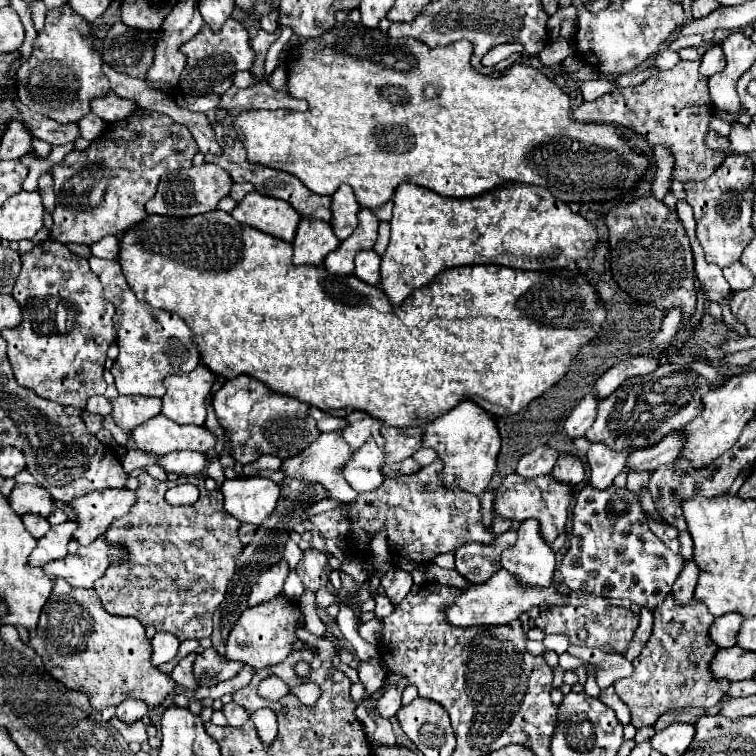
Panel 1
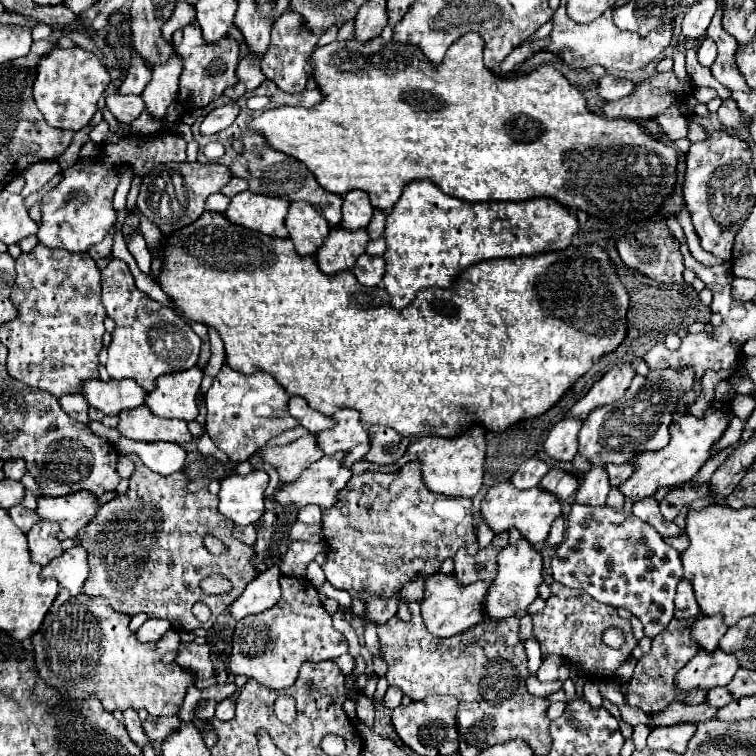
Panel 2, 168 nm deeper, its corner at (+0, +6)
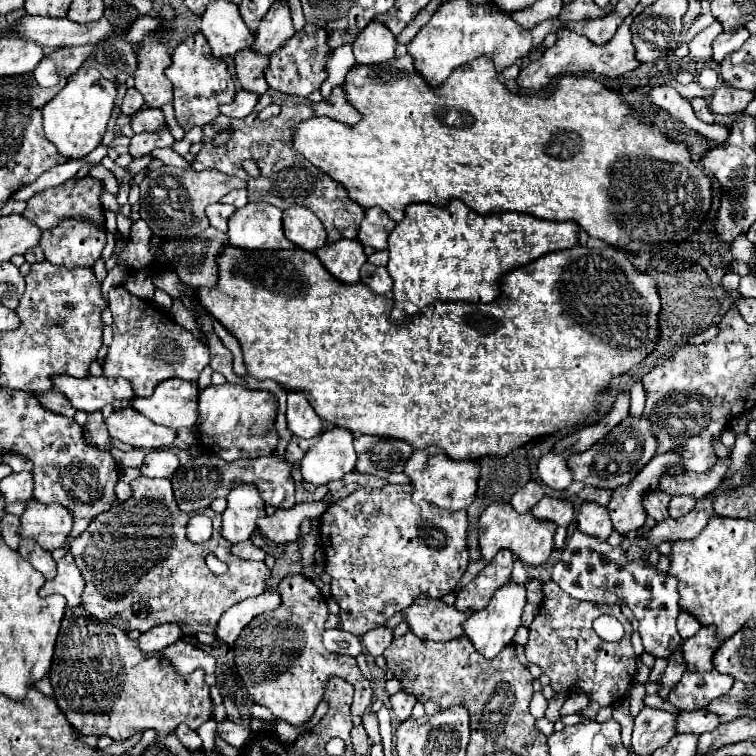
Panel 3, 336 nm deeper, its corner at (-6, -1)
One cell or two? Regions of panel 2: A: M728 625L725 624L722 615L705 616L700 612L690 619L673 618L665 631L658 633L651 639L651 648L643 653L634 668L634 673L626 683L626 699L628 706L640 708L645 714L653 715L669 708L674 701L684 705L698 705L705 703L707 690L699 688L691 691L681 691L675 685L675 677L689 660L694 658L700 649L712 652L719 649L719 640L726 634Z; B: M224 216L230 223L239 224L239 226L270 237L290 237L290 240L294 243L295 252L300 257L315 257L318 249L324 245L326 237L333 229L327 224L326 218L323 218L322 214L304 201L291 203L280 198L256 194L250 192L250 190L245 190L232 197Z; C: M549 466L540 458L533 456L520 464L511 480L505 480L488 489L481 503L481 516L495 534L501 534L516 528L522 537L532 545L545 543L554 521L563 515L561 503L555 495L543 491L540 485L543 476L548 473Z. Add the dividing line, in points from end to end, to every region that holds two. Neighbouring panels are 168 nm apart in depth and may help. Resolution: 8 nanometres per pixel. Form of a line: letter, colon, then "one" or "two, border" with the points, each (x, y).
A: two, border (704, 616), (697, 618), (691, 624), (690, 629), (691, 637), (701, 648)
B: two, border (290, 202), (284, 221), (289, 236)
C: two, border (511, 480), (510, 482), (520, 489), (539, 485)

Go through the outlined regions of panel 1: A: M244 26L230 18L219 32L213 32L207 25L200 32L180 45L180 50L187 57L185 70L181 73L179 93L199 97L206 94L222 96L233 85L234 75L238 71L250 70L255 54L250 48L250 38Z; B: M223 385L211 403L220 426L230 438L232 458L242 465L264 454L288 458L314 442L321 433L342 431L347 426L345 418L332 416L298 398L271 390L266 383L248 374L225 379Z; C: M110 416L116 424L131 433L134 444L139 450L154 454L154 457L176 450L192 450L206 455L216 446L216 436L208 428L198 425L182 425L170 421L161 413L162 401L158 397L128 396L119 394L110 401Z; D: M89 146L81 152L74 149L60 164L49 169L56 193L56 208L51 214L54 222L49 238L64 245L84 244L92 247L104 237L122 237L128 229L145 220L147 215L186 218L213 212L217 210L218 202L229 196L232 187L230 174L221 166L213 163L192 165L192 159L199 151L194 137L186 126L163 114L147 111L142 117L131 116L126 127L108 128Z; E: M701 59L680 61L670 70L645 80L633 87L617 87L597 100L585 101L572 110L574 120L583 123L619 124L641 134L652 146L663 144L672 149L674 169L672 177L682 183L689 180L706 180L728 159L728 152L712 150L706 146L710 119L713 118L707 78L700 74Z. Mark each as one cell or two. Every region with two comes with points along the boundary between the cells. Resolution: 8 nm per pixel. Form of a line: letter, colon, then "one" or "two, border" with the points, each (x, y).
A: one
B: two, border (311, 406), (308, 413), (314, 420), (314, 425), (320, 433)
C: two, border (160, 413), (154, 414), (139, 425), (136, 425), (131, 432)
D: two, border (193, 165), (170, 170), (157, 181), (154, 193), (144, 204), (144, 211), (147, 214)
E: one

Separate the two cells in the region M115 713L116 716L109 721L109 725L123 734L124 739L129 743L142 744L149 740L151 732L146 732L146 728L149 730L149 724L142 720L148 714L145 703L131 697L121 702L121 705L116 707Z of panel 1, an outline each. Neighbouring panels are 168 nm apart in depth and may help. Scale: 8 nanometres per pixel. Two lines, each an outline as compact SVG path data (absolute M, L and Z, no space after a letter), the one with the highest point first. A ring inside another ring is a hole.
M131 697L125 702L121 702L121 705L116 707L115 713L117 720L131 725L147 716L148 709L145 703Z
M114 717L109 721L110 726L114 726L120 734L123 734L124 739L129 743L139 742L140 744L147 742L151 735L151 732L146 732L146 728L149 730L148 722L141 720L136 721L134 724L126 725L124 722L121 722Z

